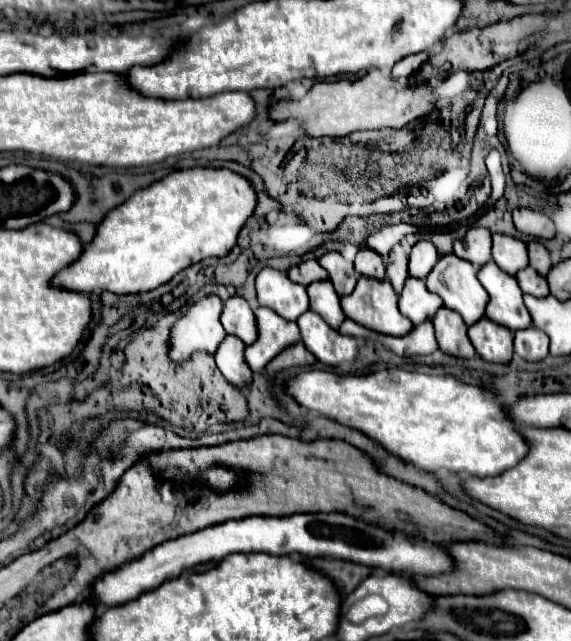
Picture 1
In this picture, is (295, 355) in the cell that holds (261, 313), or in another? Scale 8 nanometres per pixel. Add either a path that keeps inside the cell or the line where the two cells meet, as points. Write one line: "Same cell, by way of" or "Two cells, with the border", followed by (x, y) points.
Two cells, with the border (265, 371), (266, 366), (278, 354), (280, 354), (281, 351), (287, 350), (288, 346), (295, 346), (298, 342), (302, 341)

